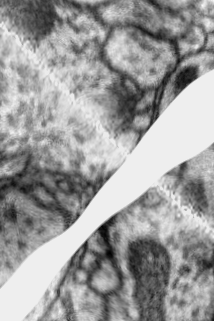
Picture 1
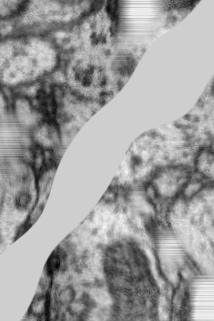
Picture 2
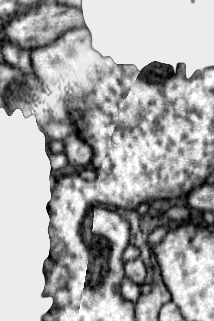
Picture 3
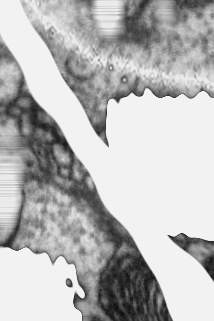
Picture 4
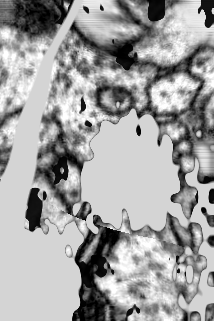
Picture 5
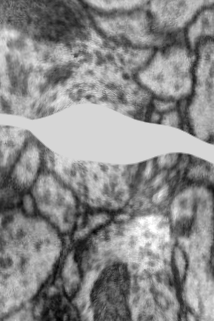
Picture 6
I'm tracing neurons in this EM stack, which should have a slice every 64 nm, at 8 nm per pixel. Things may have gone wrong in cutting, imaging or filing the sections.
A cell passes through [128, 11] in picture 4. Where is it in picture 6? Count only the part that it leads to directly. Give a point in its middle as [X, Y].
[136, 28]

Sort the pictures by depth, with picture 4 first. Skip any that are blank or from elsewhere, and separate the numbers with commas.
4, 5, 6, 2, 1, 3

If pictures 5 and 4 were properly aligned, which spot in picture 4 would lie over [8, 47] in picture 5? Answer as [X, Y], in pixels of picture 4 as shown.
[196, 34]

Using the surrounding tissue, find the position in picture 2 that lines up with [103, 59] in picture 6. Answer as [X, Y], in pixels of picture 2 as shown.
[88, 48]

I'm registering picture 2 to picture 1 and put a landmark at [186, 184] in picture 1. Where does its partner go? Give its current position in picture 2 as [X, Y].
[26, 162]

